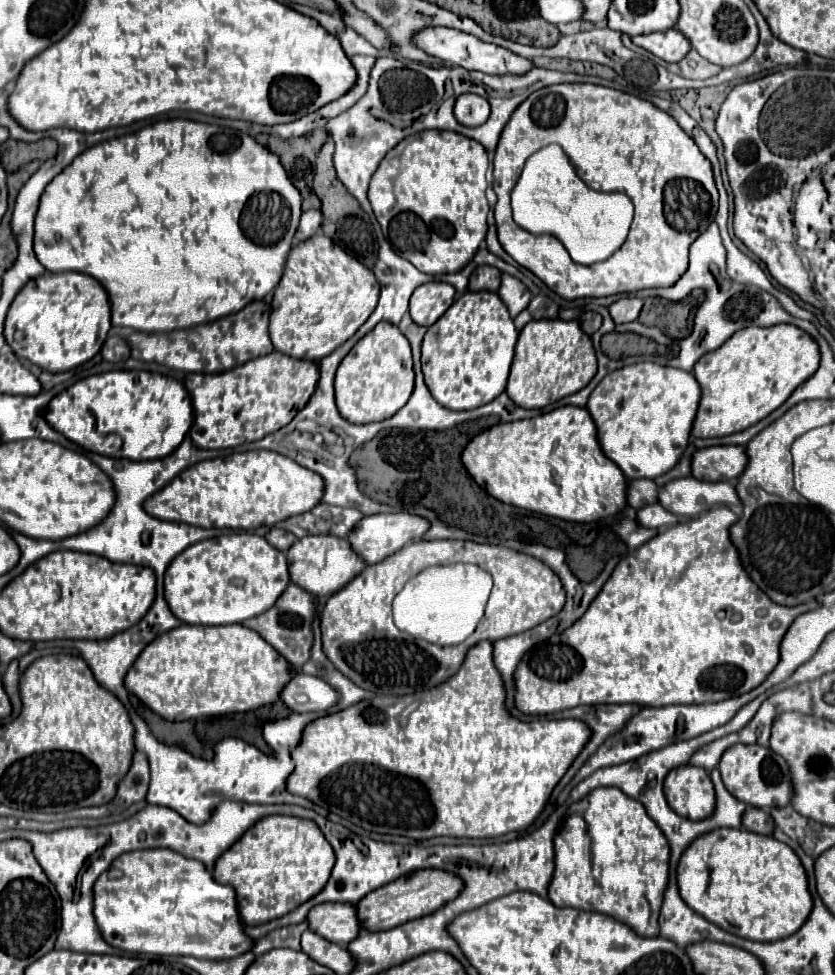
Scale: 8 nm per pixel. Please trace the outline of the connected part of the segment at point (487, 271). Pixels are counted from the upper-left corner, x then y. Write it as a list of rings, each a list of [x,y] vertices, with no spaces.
[[[478,266],[468,282],[468,290],[478,292],[478,290],[488,290],[496,292],[500,286],[500,270],[494,266]]]

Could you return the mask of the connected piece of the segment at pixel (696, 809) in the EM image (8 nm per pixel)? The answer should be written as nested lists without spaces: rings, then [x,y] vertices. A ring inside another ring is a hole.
[[[684,764],[664,778],[664,796],[670,808],[690,820],[704,820],[714,812],[714,786],[704,768]]]

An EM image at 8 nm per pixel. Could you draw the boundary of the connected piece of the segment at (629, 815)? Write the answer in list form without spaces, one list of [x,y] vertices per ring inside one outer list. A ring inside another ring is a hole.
[[[594,788],[590,794],[568,808],[566,820],[554,838],[556,870],[548,886],[548,898],[550,902],[554,898],[554,906],[602,912],[630,926],[638,936],[658,936],[658,916],[668,884],[668,860],[668,842],[638,800],[630,800],[618,788]]]

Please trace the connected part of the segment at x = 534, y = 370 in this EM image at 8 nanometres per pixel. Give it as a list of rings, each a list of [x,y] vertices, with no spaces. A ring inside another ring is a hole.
[[[532,320],[516,344],[506,394],[522,408],[542,408],[582,390],[596,374],[596,356],[590,336],[576,320]]]

